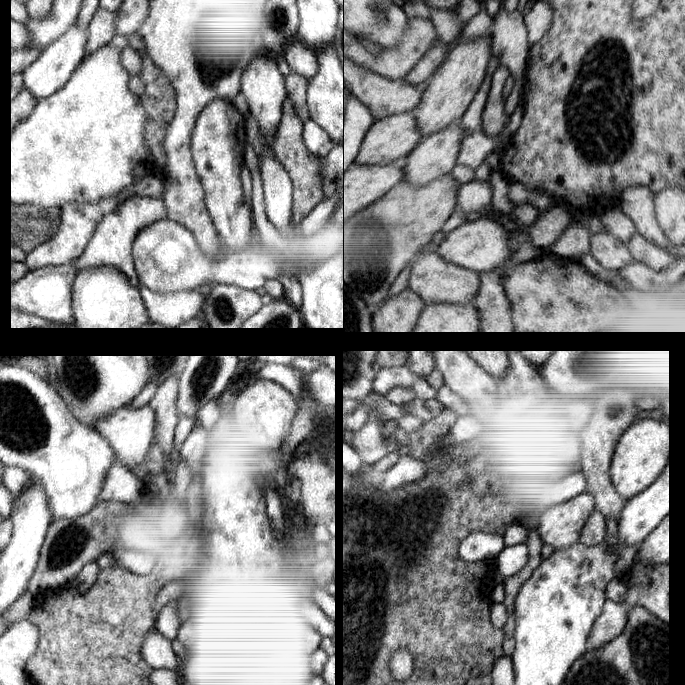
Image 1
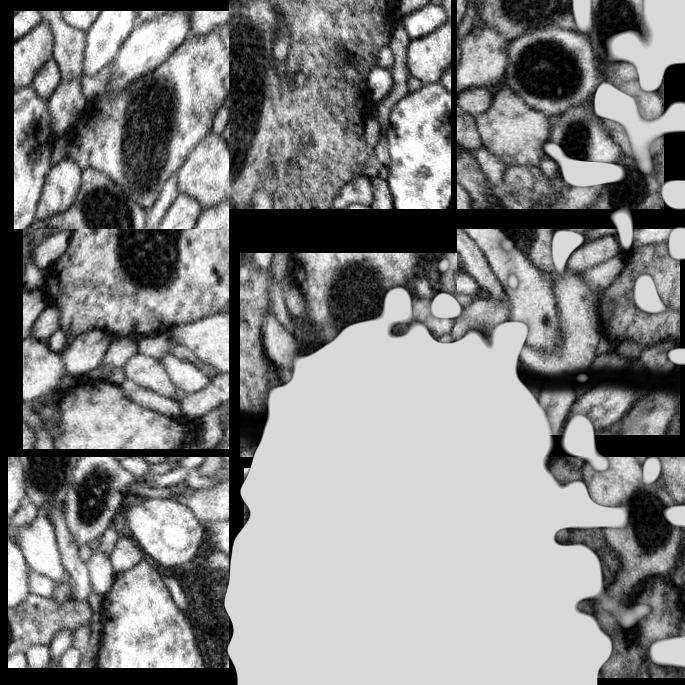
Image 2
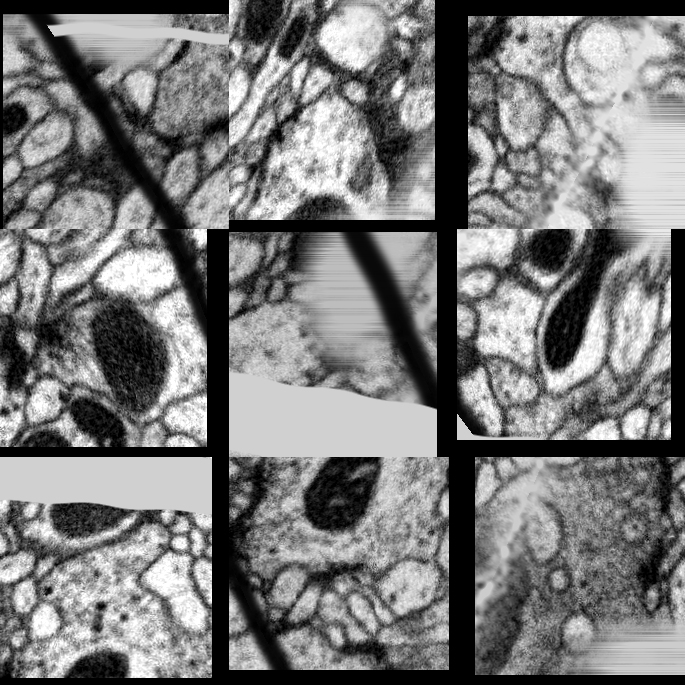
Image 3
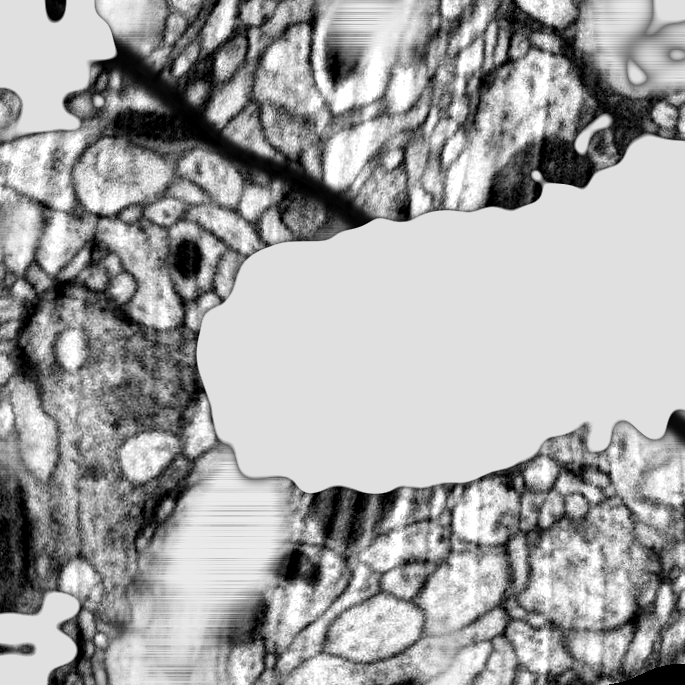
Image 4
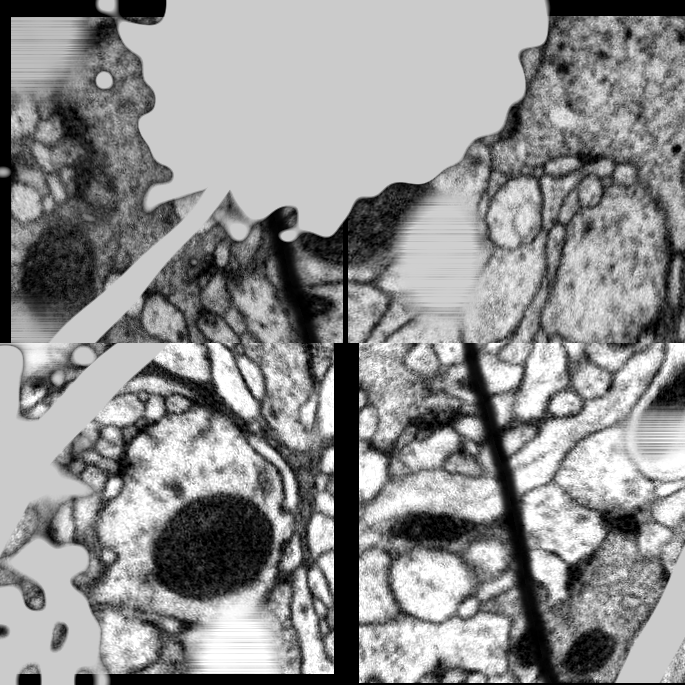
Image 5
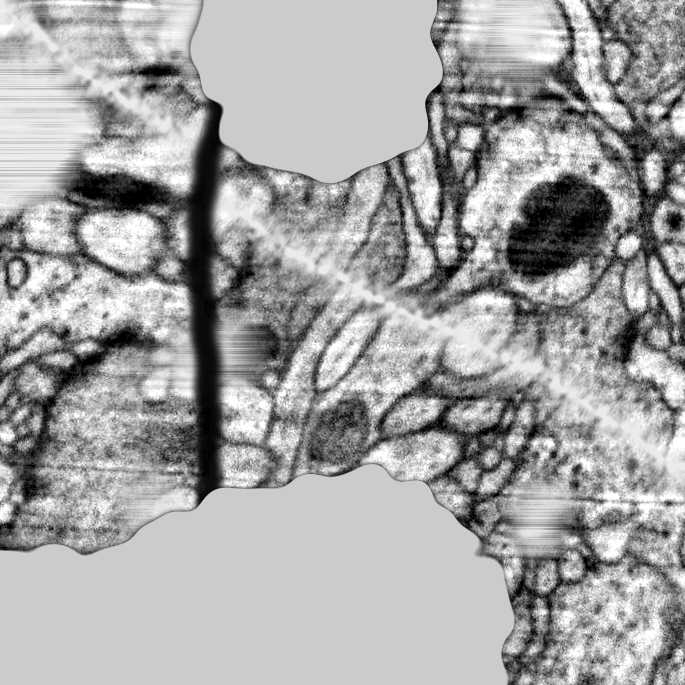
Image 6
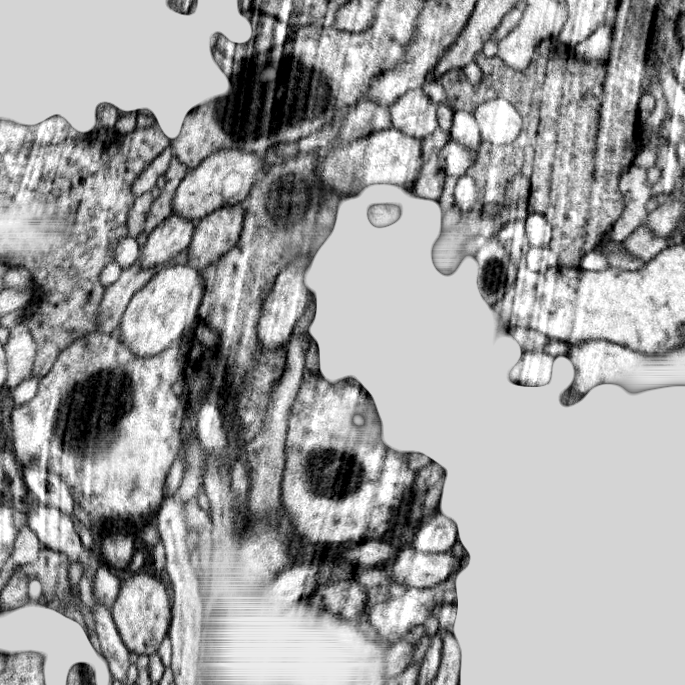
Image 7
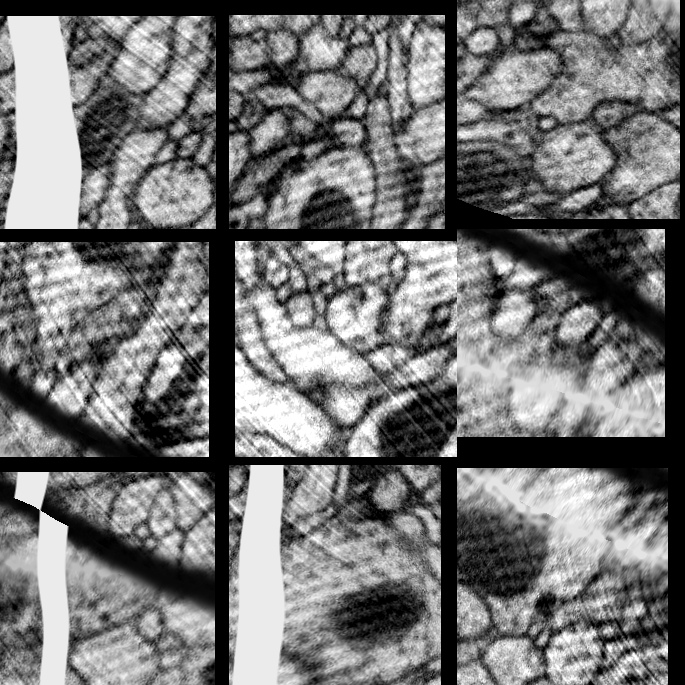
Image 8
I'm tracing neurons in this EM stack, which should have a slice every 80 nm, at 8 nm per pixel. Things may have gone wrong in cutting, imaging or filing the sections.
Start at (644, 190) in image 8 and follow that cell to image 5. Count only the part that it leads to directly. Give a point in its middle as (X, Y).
(327, 329)

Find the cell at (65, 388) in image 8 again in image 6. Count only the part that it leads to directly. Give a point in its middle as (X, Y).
(344, 350)

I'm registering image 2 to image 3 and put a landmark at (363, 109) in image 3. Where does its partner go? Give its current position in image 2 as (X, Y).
(175, 594)

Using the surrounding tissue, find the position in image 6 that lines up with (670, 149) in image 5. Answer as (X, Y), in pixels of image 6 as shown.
(654, 534)

